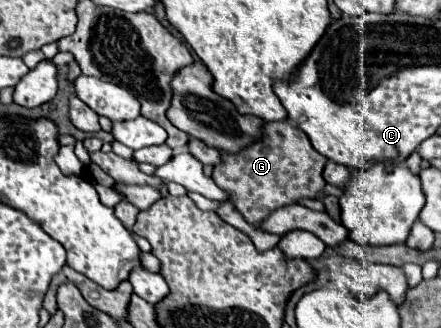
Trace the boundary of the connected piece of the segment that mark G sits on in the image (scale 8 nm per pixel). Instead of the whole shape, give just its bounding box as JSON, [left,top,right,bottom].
[213,123,327,225]

